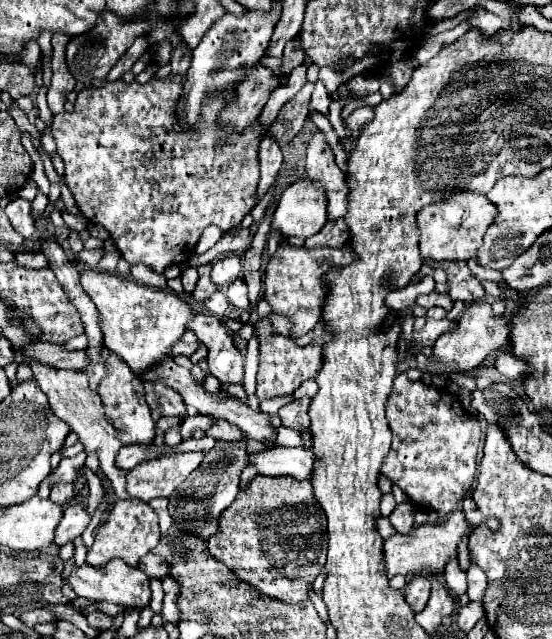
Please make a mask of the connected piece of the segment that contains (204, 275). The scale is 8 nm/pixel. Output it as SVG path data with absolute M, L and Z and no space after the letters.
M207 263L207 265L201 265L197 271L199 271L199 281L197 281L191 297L193 297L197 303L205 303L205 301L217 291L217 287L215 287L215 285L211 283L211 279L209 279L209 273L211 273L211 265L209 265L209 263Z

